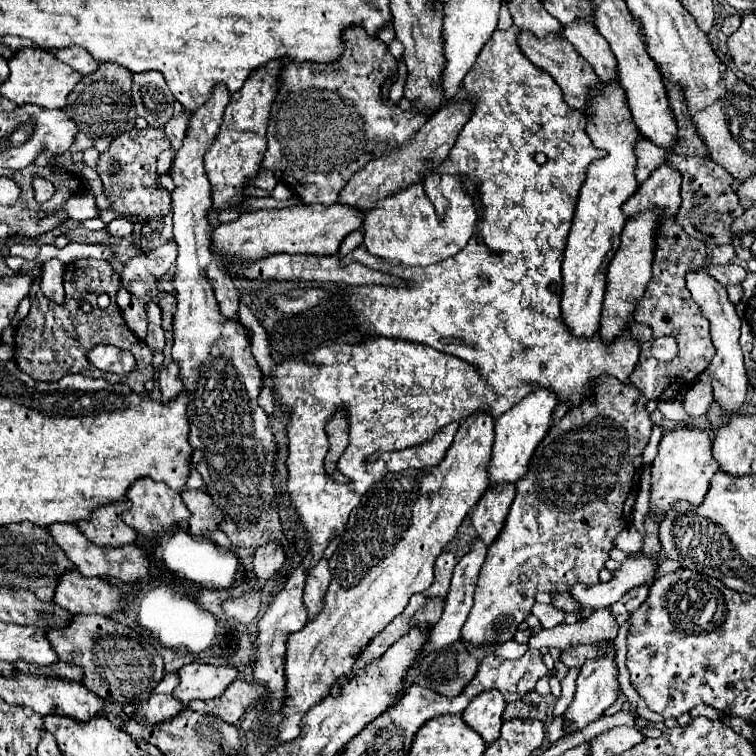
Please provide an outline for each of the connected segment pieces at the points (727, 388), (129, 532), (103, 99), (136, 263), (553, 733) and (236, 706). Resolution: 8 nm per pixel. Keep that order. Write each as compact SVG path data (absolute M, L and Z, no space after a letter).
M701 266L697 270L687 272L687 276L685 276L687 288L689 288L693 300L703 310L705 318L711 322L711 340L713 340L713 346L717 350L713 360L711 360L711 366L707 368L711 382L713 382L713 398L723 406L725 414L735 414L735 412L739 412L739 408L747 396L747 374L745 374L743 354L741 354L741 346L739 346L741 318L737 316L735 304L731 304L727 300L727 290L717 280L713 280L705 268L707 266Z
M129 500L111 502L93 510L89 522L79 522L81 532L99 546L123 546L135 540L135 530L121 520L121 512L129 508Z
M101 62L93 74L83 76L83 80L77 82L63 110L77 122L77 128L93 140L97 150L109 150L113 138L135 126L137 114L131 100L131 72L119 64Z
M169 240L169 242L165 242L163 246L159 246L157 250L153 250L151 254L135 256L135 258L131 258L129 262L125 262L125 266L123 266L121 286L131 292L131 306L127 306L127 308L123 310L123 318L125 318L125 324L133 330L133 334L137 334L137 338L141 338L141 340L145 340L145 334L147 334L145 304L157 296L157 280L159 280L161 276L165 276L165 274L173 268L175 258L177 258L177 242Z
M563 714L553 718L549 725L547 725L548 739L550 746L564 735L563 731L564 718Z
M235 680L231 686L223 692L223 696L213 698L213 700L203 700L203 702L189 702L191 710L205 712L211 716L217 716L229 724L237 724L239 718L245 714L245 710L259 700L265 694L265 686L259 682L245 682L245 680Z

